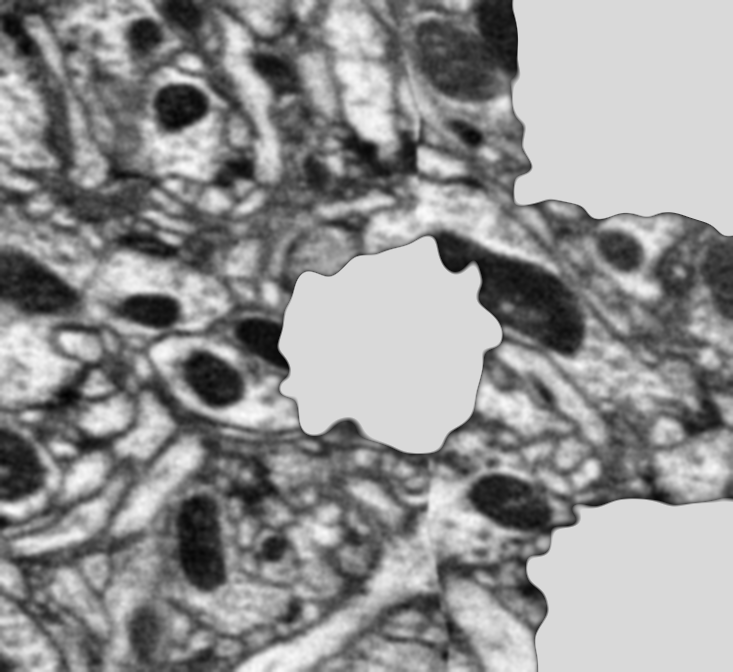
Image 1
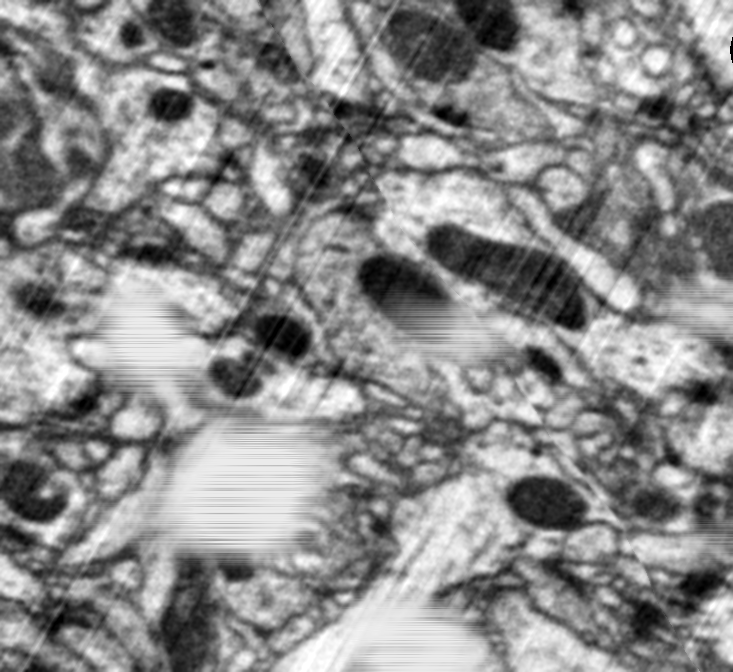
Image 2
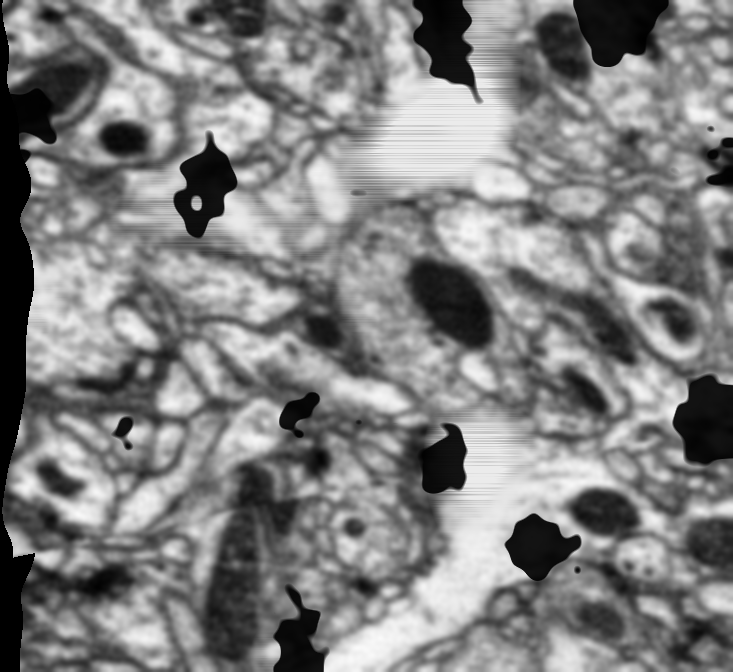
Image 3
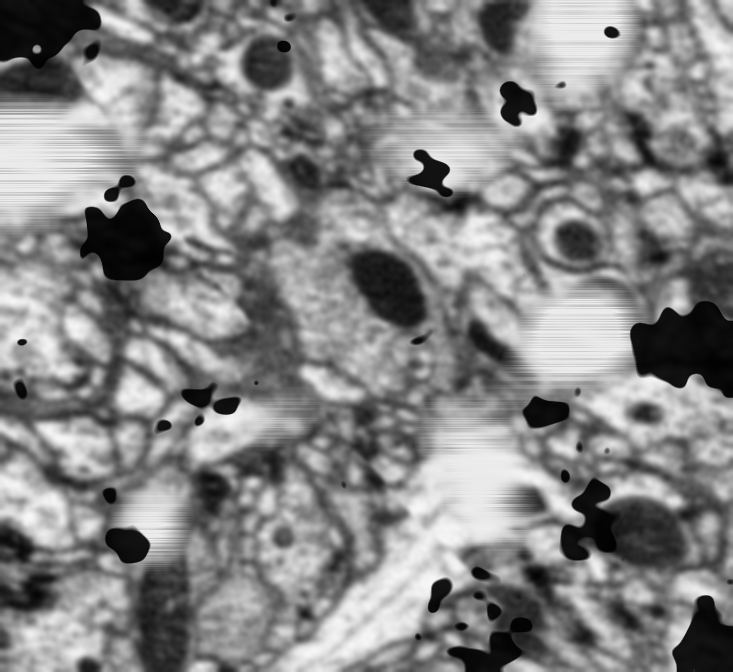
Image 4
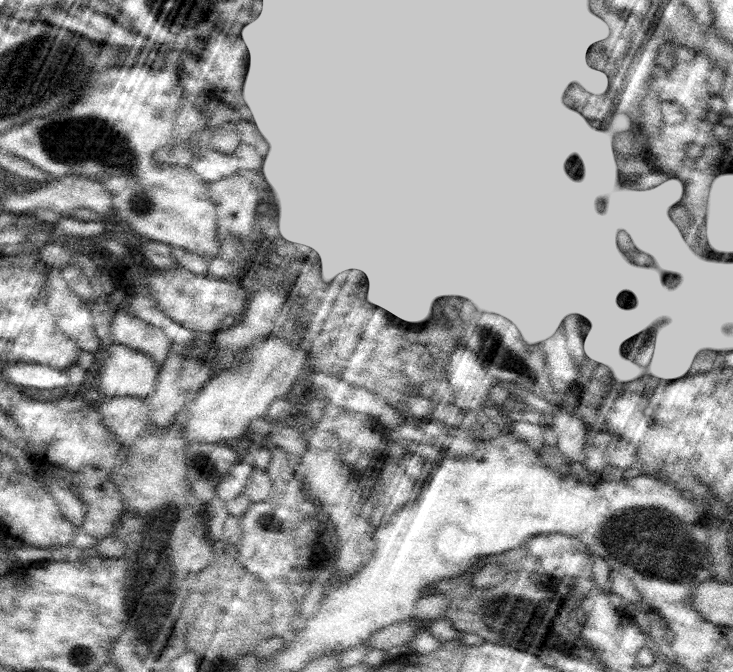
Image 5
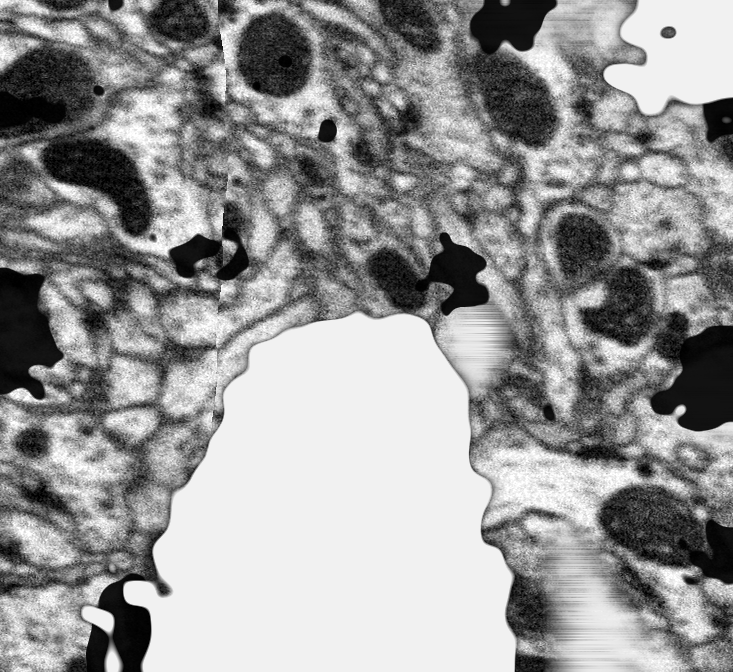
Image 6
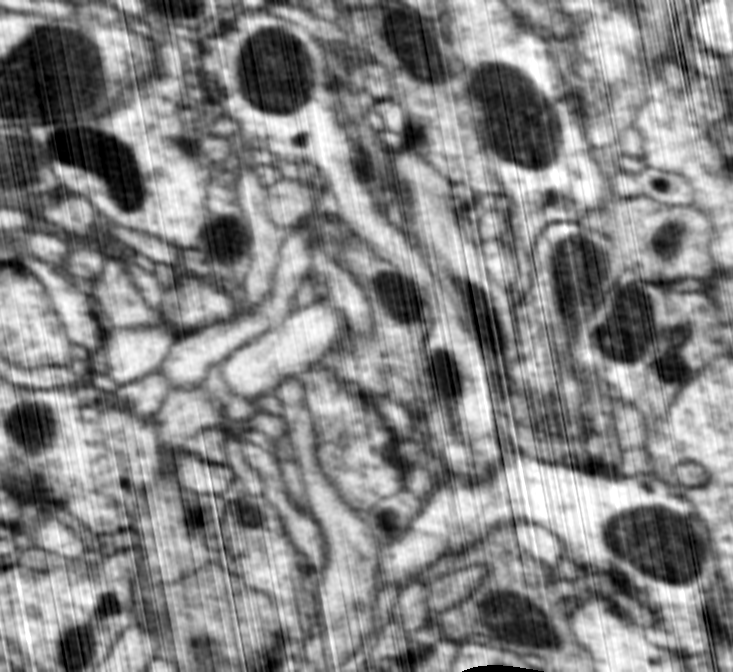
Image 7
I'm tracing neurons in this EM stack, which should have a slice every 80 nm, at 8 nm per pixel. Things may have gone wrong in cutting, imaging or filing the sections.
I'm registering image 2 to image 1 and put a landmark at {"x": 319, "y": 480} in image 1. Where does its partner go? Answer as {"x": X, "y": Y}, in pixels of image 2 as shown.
{"x": 345, "y": 469}

